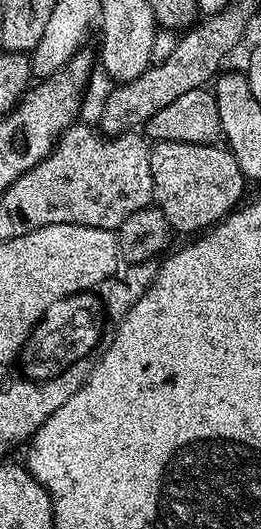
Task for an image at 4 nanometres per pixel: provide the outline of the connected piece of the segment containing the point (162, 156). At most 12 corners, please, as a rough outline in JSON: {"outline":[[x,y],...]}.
{"outline":[[214,143],[151,147],[154,202],[172,232],[240,206],[245,180]]}

